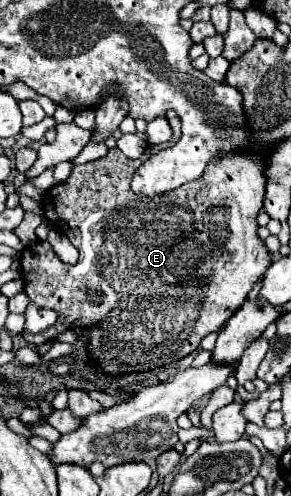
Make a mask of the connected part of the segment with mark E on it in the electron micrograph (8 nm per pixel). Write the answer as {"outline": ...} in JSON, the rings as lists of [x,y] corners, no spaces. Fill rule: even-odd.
{"outline":[[[168,111],[166,113],[168,117],[168,123],[174,131],[172,139],[168,143],[159,145],[148,145],[144,155],[140,159],[128,159],[118,147],[114,149],[108,149],[108,155],[98,159],[98,161],[92,161],[92,163],[84,163],[84,165],[76,165],[72,169],[72,175],[68,177],[68,181],[64,183],[58,183],[54,185],[52,189],[48,189],[44,193],[44,199],[42,199],[42,207],[44,207],[44,215],[48,217],[48,221],[52,223],[54,229],[66,233],[66,237],[70,239],[70,243],[78,249],[80,253],[80,259],[76,265],[68,265],[68,263],[62,263],[54,251],[48,251],[52,247],[36,247],[38,251],[32,251],[32,247],[24,249],[22,251],[22,257],[20,257],[20,265],[22,265],[22,277],[26,281],[26,295],[30,297],[30,301],[40,307],[40,309],[52,309],[58,313],[58,321],[46,329],[44,333],[36,333],[36,335],[24,335],[24,339],[28,343],[34,343],[34,345],[42,345],[42,343],[48,343],[50,339],[54,339],[56,335],[60,335],[62,331],[66,329],[74,329],[74,327],[92,327],[90,329],[90,357],[96,359],[102,367],[104,373],[108,375],[122,375],[122,373],[132,373],[132,371],[148,371],[148,369],[156,369],[156,367],[164,367],[168,363],[174,363],[182,357],[186,357],[188,353],[192,353],[202,337],[206,337],[208,333],[212,331],[218,331],[222,329],[222,325],[226,323],[226,319],[230,319],[230,315],[234,315],[234,311],[246,301],[248,293],[252,291],[252,287],[258,283],[258,279],[262,279],[262,275],[266,273],[266,269],[272,265],[272,253],[268,251],[268,247],[264,245],[264,241],[258,237],[258,223],[256,223],[256,215],[260,213],[262,209],[262,201],[264,201],[264,183],[266,183],[266,177],[264,177],[264,165],[262,165],[262,159],[258,155],[252,155],[252,153],[236,153],[236,155],[222,155],[222,157],[216,157],[208,167],[206,167],[206,173],[202,175],[202,179],[198,181],[192,181],[188,185],[182,185],[166,195],[160,195],[160,197],[138,197],[132,193],[130,189],[130,179],[134,175],[134,171],[152,155],[152,153],[158,153],[160,149],[171,147],[180,139],[180,119],[174,111]]]}

